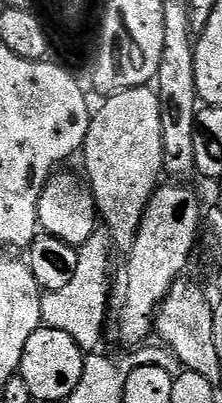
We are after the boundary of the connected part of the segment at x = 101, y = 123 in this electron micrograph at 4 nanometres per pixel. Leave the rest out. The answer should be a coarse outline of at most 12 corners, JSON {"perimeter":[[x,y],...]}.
{"perimeter":[[113,92],[82,157],[113,249],[132,247],[164,172],[160,100]]}

